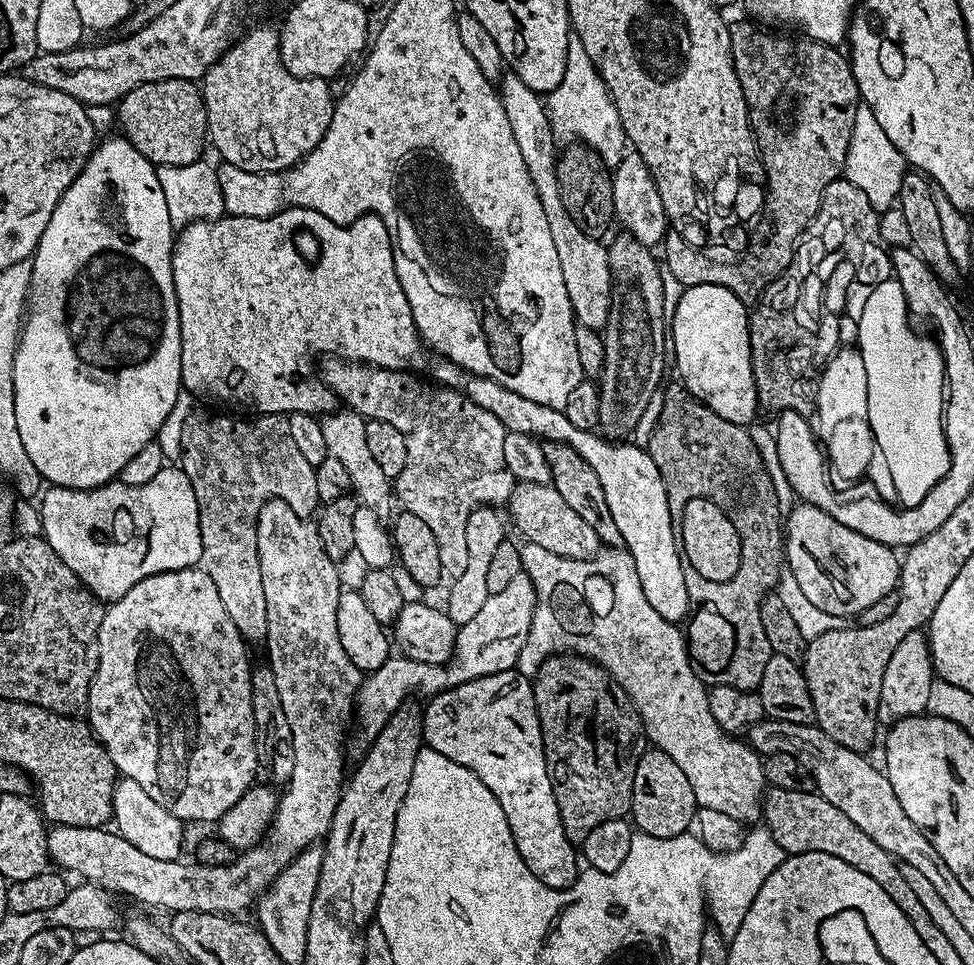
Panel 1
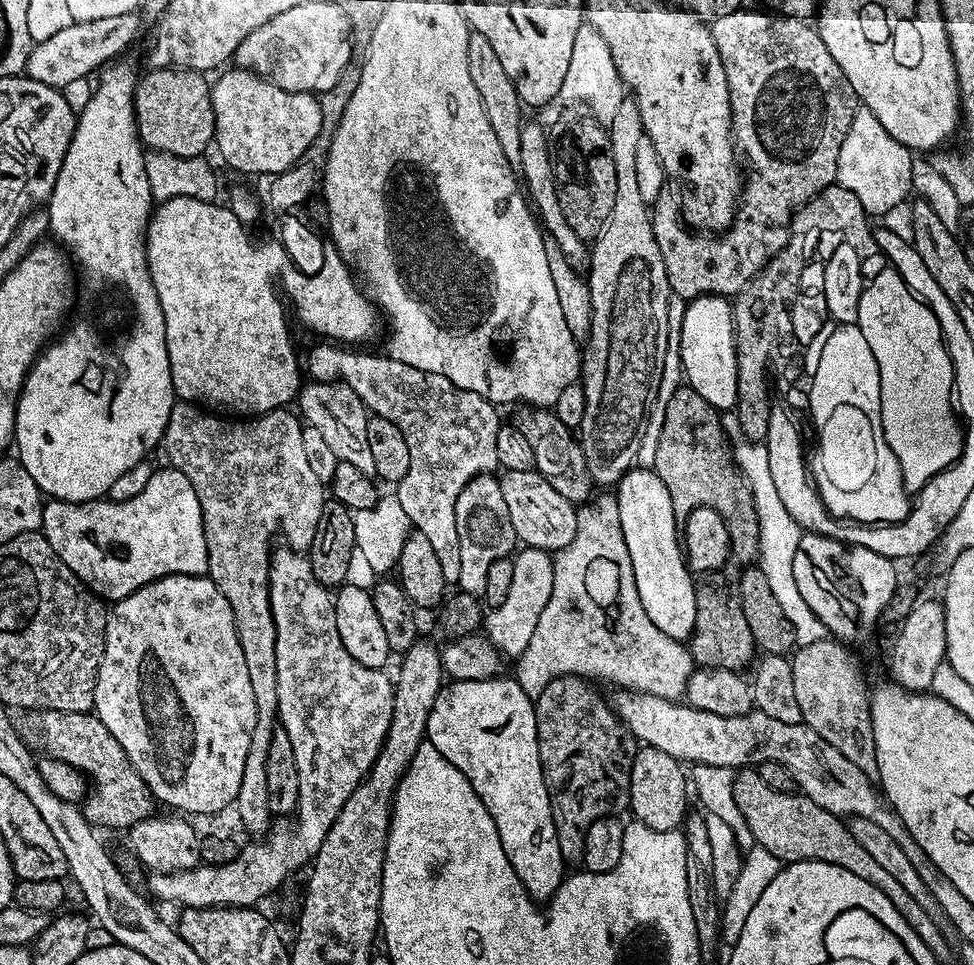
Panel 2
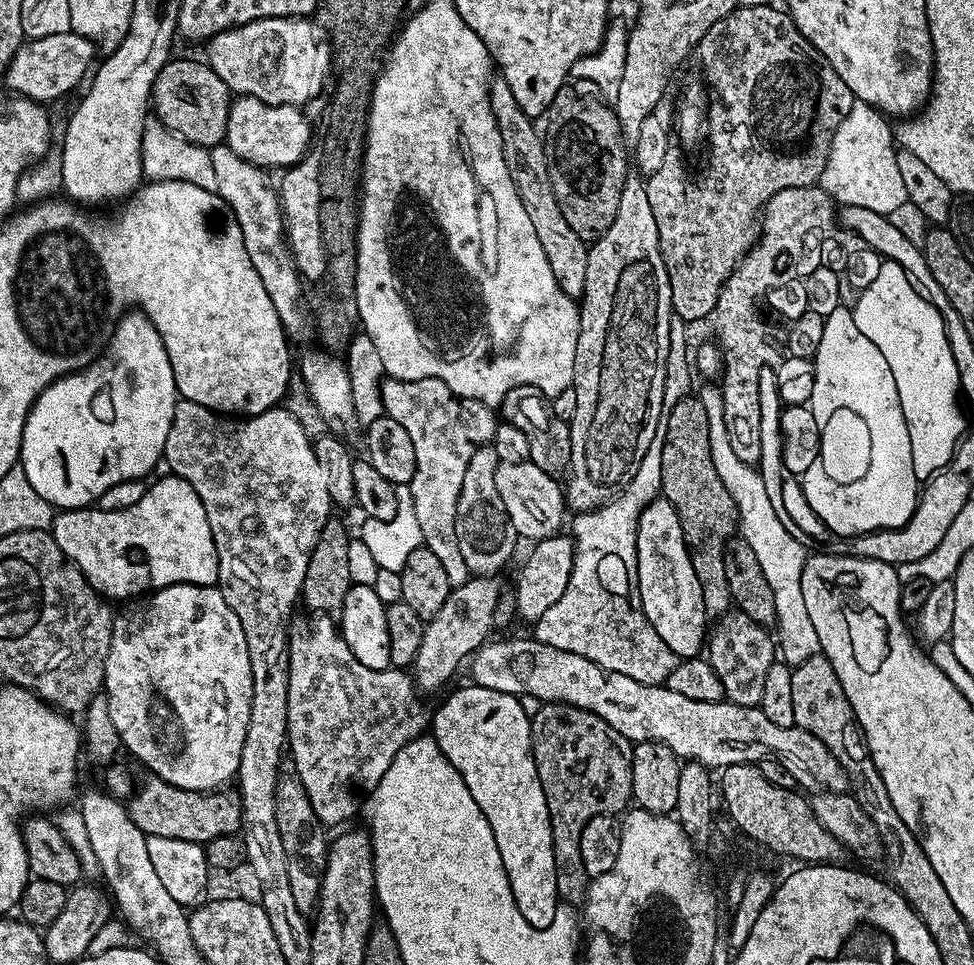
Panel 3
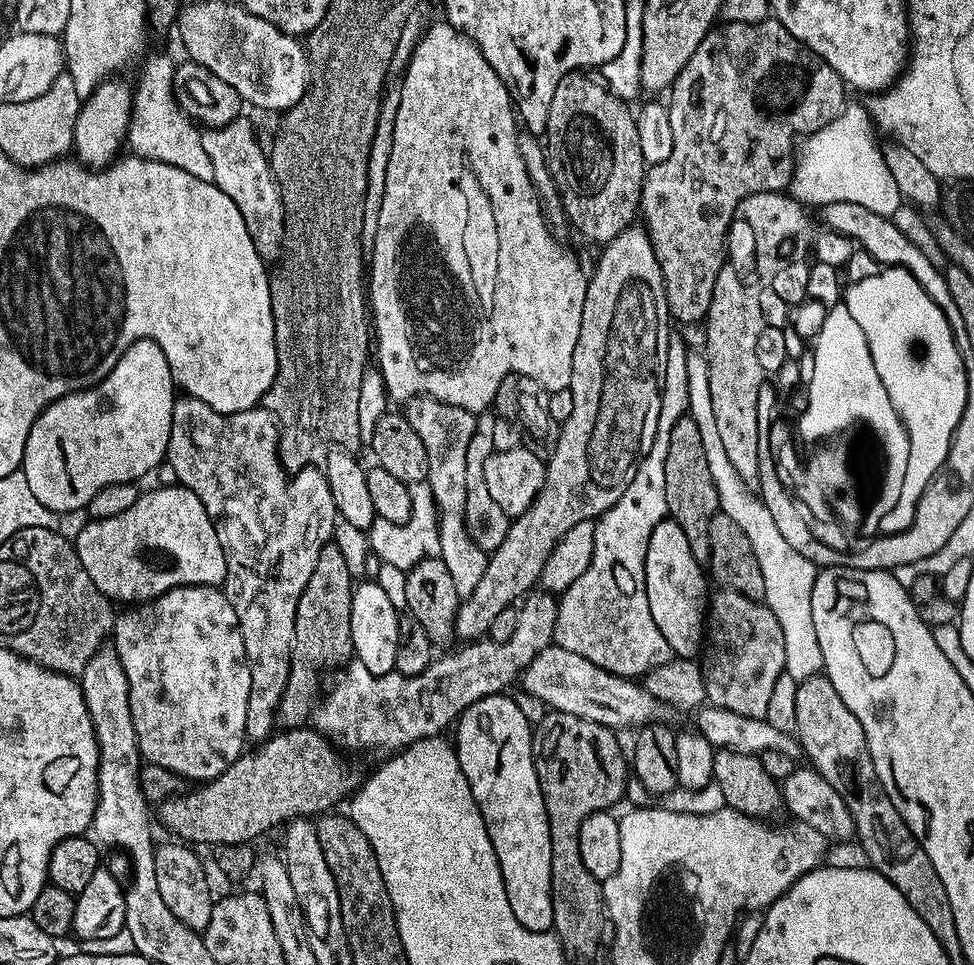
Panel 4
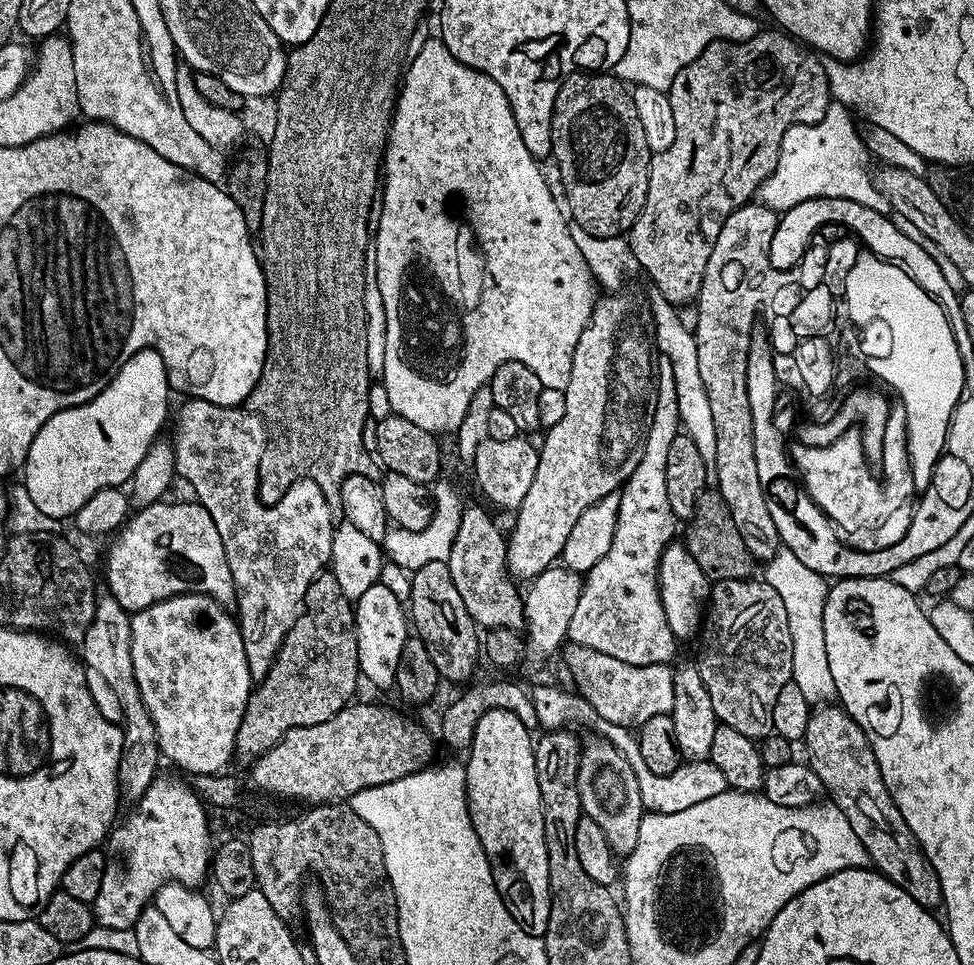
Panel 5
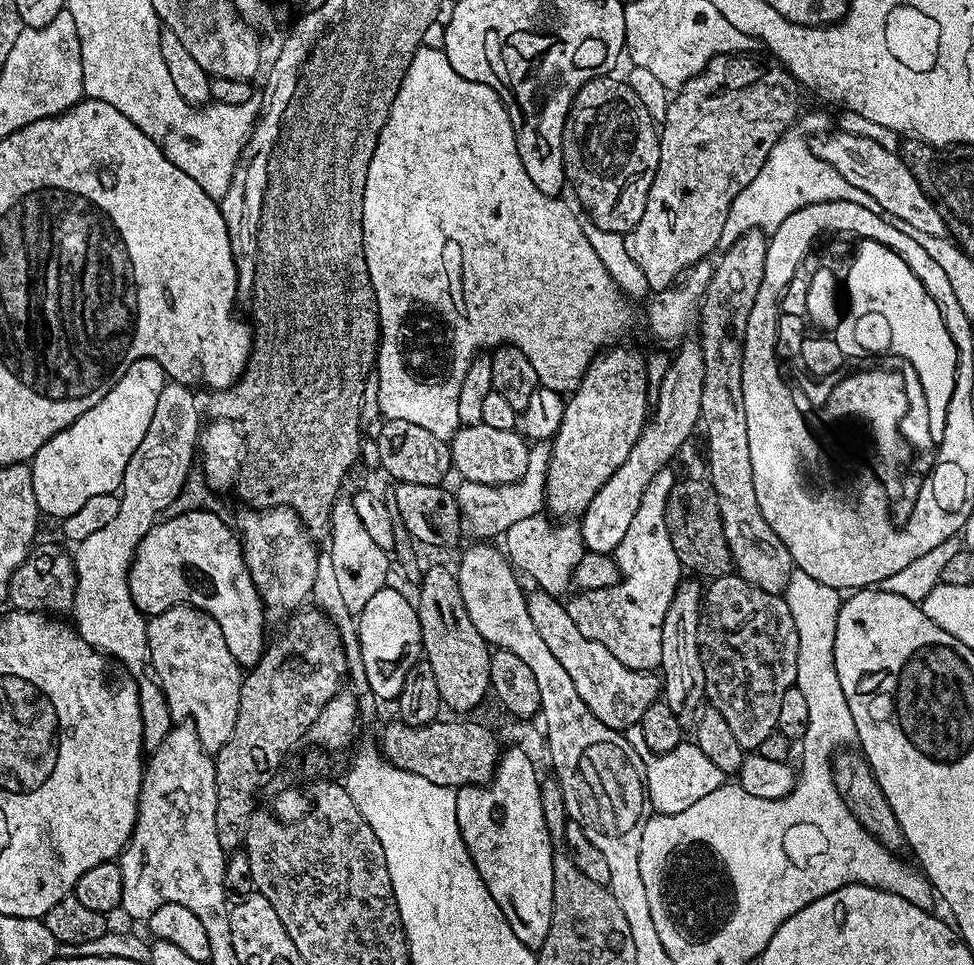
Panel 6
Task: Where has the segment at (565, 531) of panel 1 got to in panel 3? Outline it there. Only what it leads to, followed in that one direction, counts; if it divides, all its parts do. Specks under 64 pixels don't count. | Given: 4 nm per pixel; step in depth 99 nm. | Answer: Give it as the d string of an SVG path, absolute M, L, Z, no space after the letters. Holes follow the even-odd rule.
M531 460L526 462L506 462L500 464L494 474L494 482L498 485L498 494L506 505L506 514L510 514L510 522L514 526L517 537L528 539L528 542L545 540L557 535L564 524L566 513L566 496L556 485L557 477L551 472L543 472Z

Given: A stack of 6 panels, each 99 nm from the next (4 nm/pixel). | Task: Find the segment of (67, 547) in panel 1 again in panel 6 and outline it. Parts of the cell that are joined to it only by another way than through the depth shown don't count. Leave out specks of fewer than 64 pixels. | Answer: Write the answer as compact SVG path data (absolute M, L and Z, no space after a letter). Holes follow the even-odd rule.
M189 510L169 520L161 519L149 530L146 538L142 538L134 554L128 571L128 586L134 606L138 606L138 610L144 613L145 617L157 616L179 604L187 604L189 608L197 608L210 614L214 622L222 626L222 634L226 637L226 647L230 649L230 654L234 654L241 666L251 666L258 663L266 647L266 613L258 590L250 578L237 533L230 524L229 528L222 517L215 516L212 512Z

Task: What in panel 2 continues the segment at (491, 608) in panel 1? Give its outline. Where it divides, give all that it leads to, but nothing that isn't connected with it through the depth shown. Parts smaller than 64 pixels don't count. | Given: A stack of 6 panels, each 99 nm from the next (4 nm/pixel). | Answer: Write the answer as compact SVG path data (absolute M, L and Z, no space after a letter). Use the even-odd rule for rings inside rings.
M521 547L515 553L513 570L510 591L502 606L491 609L482 620L483 635L509 658L521 656L526 646L530 646L530 637L534 635L534 630L538 626L538 618L542 610L546 610L546 602L550 602L550 590L554 590L553 553L545 552L542 548Z

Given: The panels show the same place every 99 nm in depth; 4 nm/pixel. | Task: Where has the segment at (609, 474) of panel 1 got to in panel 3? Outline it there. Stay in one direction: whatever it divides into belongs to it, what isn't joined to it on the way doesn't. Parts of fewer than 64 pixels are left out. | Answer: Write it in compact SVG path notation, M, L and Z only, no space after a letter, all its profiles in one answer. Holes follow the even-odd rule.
M654 499L640 512L636 531L636 557L640 601L650 626L654 626L658 638L662 638L662 642L674 650L676 657L699 657L706 644L706 629L710 619L703 609L701 583L691 566L678 510L670 501Z

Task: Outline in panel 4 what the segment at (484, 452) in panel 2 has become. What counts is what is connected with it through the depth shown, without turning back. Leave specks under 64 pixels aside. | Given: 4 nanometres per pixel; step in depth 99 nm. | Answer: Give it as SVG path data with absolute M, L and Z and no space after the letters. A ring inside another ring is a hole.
M414 396L406 404L406 415L410 426L418 430L422 446L426 446L428 479L426 481L436 503L436 515L440 529L440 560L446 562L450 578L454 578L454 590L460 597L472 595L474 586L482 582L482 574L488 566L489 553L481 550L470 538L464 525L466 514L466 446L474 438L476 416L458 406L436 400L432 396Z

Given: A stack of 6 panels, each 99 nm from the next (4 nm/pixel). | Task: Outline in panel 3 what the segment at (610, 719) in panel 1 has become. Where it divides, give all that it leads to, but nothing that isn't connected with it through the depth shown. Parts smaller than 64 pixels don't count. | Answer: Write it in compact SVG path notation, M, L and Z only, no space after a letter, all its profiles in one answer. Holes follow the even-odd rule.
M544 702L537 708L530 716L532 757L550 814L556 895L565 905L576 906L588 895L590 883L582 862L582 826L590 818L620 814L629 807L634 744L590 710L555 702Z

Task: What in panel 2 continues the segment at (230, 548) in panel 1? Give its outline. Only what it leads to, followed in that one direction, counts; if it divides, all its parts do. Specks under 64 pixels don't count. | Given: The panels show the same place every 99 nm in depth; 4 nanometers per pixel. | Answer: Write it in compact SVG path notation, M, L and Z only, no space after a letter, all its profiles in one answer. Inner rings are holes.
M176 402L170 410L162 441L163 448L169 451L171 467L182 470L182 474L190 478L190 486L194 486L194 494L198 494L208 551L207 575L216 583L218 590L222 590L226 602L230 602L238 630L238 642L242 642L242 655L246 657L250 687L254 689L254 734L250 738L250 754L246 754L246 770L242 772L242 786L236 795L234 809L240 815L245 830L259 834L267 833L274 819L266 787L266 754L270 754L270 738L278 727L278 658L274 614L268 589L268 566L274 551L272 535L276 531L284 532L288 539L285 541L291 547L307 549L314 542L326 499L326 486L314 475L314 469L309 465L302 446L302 430L305 425L295 411L288 411L292 410L265 412L251 418L225 418L191 402Z

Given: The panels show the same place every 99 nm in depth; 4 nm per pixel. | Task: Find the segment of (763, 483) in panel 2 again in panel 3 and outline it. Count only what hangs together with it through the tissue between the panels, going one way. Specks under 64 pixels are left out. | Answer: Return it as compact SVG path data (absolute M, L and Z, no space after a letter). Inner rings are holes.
M708 382L698 398L706 410L706 422L710 425L710 458L714 458L714 470L718 470L718 478L722 478L722 486L734 498L739 535L754 550L758 563L766 574L766 582L770 582L770 590L774 590L776 612L776 634L778 652L788 666L806 662L807 658L821 653L818 634L814 631L814 622L806 612L806 602L802 595L802 570L806 559L806 548L782 526L782 518L778 518L778 510L774 510L770 498L766 495L766 486L762 482L759 471L753 465L742 462L738 454L734 454L730 446L730 433L726 431L726 410L722 406L720 385Z

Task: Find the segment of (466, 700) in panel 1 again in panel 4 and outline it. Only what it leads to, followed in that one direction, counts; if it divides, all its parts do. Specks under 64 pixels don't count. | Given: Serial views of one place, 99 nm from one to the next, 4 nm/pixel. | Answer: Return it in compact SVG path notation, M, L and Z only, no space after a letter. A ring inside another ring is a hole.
M508 694L487 696L474 702L460 713L455 721L456 757L462 766L462 774L470 782L474 802L478 802L490 842L496 851L498 866L502 870L504 896L510 898L513 920L531 932L547 932L552 928L552 879L550 878L550 826L538 774L532 757L533 725L528 724L524 712L508 697Z

